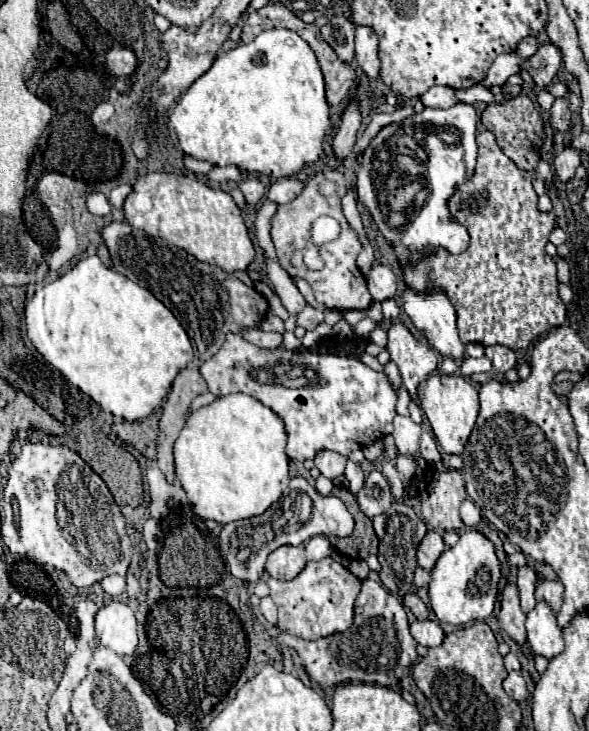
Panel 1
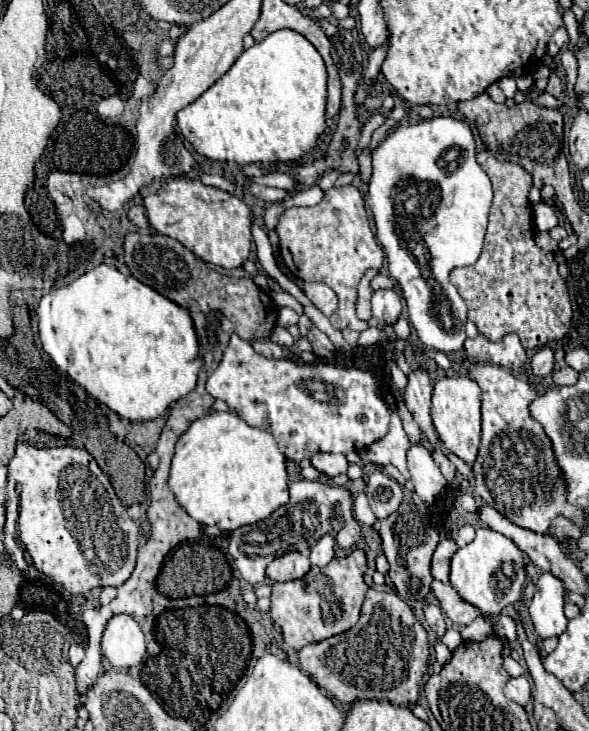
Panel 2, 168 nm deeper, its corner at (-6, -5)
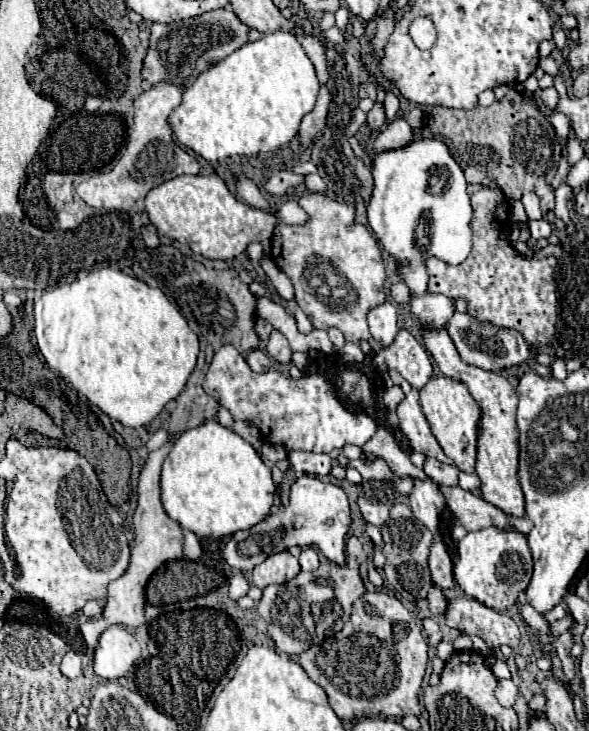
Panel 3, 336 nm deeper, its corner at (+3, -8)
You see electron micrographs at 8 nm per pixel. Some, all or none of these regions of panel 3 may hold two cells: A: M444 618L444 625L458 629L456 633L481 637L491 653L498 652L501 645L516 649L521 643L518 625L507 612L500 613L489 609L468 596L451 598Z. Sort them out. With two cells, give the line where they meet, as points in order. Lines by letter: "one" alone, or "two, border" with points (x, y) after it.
A: one

